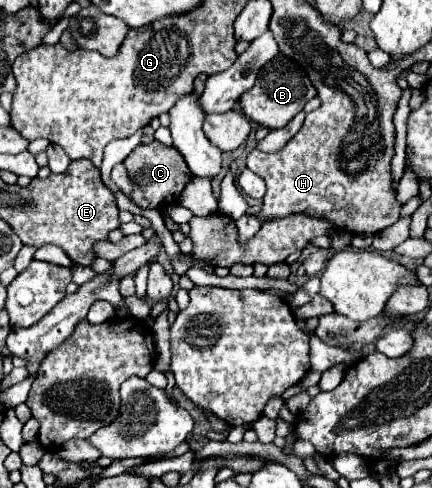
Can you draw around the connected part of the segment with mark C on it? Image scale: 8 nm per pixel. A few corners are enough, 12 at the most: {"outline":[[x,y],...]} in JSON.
{"outline":[[140,144],[124,160],[138,208],[174,204],[190,182],[182,154]]}

